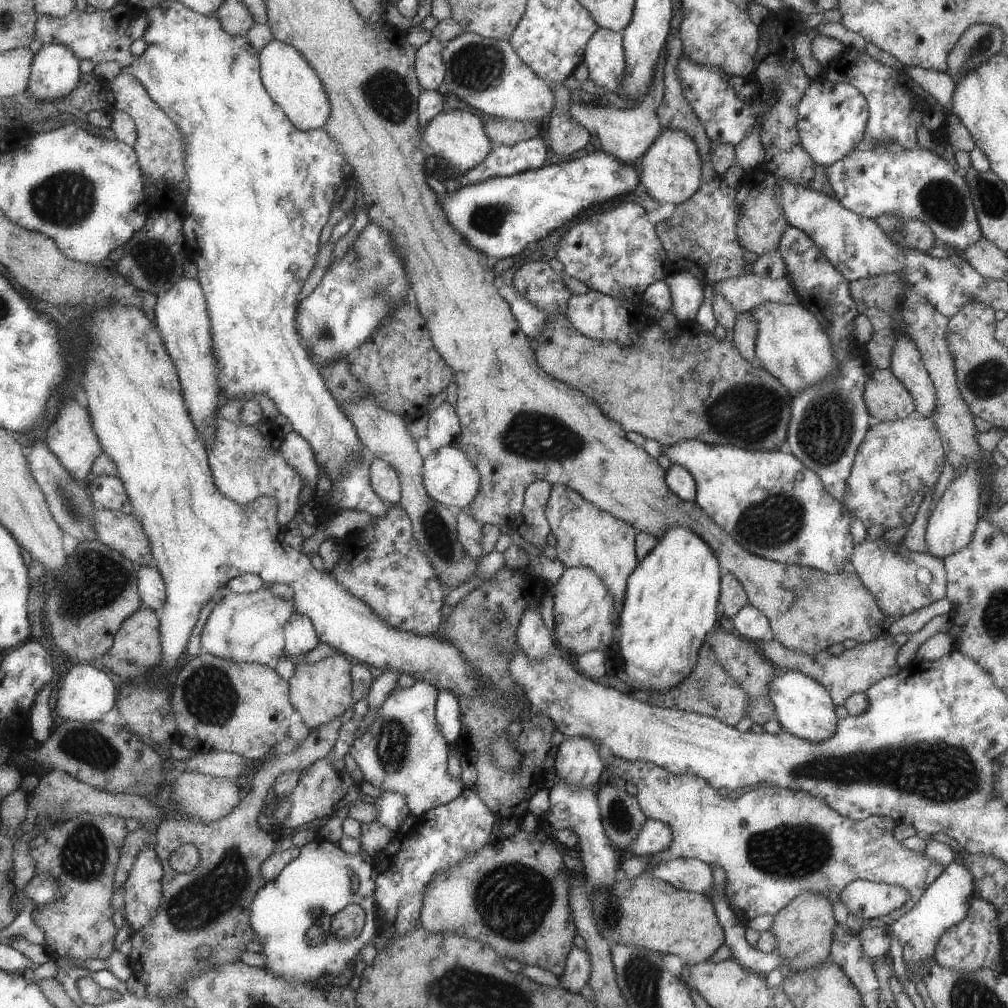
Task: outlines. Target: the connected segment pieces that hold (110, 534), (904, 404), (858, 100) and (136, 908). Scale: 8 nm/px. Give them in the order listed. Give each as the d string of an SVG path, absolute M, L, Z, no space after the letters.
M96 504L96 534L99 541L117 549L136 565L151 566L150 542L133 515Z
M887 369L870 373L866 381L863 399L869 414L880 421L894 421L909 418L916 408L908 389Z
M821 75L811 79L810 87L796 108L800 144L818 165L831 166L843 159L864 136L868 120L868 101L853 85L831 82Z
M146 845L136 856L123 884L123 924L129 926L130 933L145 927L156 915L162 897L162 874L154 847Z

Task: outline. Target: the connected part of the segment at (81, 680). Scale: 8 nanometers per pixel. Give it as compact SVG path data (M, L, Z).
M95 663L77 664L66 672L58 682L58 694L56 699L57 718L65 720L77 720L87 724L101 720L109 710L116 706L118 698L117 684L118 680L113 678L105 669L97 666Z

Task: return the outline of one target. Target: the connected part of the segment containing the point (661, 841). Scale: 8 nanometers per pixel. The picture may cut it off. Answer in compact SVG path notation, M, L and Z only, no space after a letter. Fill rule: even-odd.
M647 819L640 828L636 840L626 849L633 856L655 855L665 851L672 843L673 832L664 822Z

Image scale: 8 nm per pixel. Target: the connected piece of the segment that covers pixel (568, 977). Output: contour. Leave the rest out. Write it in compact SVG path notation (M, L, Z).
M573 946L564 962L564 971L558 977L560 988L572 995L579 995L591 974L591 958L586 950Z

